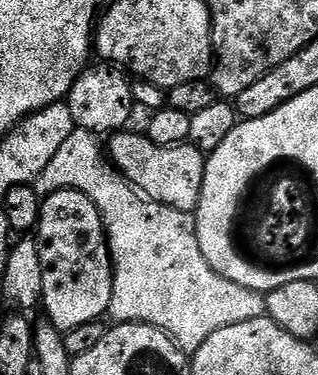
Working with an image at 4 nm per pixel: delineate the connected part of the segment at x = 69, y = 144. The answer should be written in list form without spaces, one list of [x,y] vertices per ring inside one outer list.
[[[75,128],[70,134],[70,138],[66,138],[65,144],[54,153],[54,158],[47,164],[46,170],[42,170],[42,174],[38,174],[34,187],[36,193],[38,193],[41,198],[54,194],[59,188],[78,190],[82,194],[86,194],[86,198],[90,198],[90,202],[94,202],[94,206],[98,206],[98,214],[104,223],[104,233],[108,236],[108,249],[112,255],[112,297],[110,298],[107,315],[109,317],[113,316],[113,321],[121,324],[149,324],[150,326],[154,326],[158,330],[165,332],[183,352],[189,354],[197,352],[202,346],[202,342],[206,342],[206,338],[210,338],[210,334],[214,334],[226,326],[236,326],[238,322],[248,322],[254,318],[262,318],[265,316],[267,313],[265,293],[255,292],[246,286],[238,286],[238,282],[230,282],[230,278],[222,278],[222,274],[218,274],[208,265],[206,258],[202,254],[202,246],[198,246],[195,215],[191,212],[174,210],[170,206],[154,202],[149,196],[145,196],[143,192],[138,191],[136,187],[112,165],[111,160],[109,160],[106,155],[105,145],[102,143],[102,140],[100,144],[100,140],[101,137],[97,135],[97,133]]]

